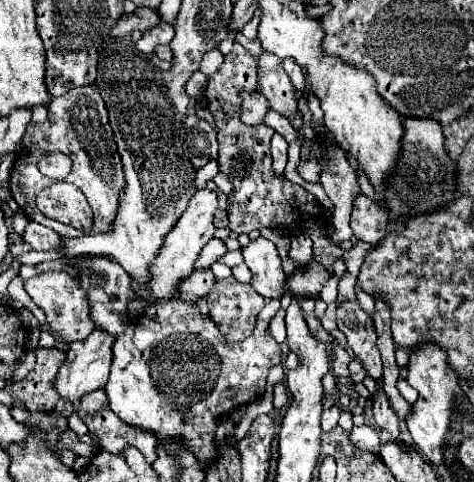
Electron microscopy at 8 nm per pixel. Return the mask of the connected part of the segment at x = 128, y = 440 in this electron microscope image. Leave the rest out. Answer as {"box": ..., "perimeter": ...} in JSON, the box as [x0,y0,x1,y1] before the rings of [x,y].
{"box":[76,390,156,464],"perimeter":[[[96,390],[88,396],[84,396],[80,402],[78,402],[78,408],[76,408],[76,414],[82,418],[82,422],[88,426],[88,434],[96,436],[94,440],[98,442],[98,448],[100,450],[106,450],[110,454],[122,454],[122,450],[126,446],[134,446],[138,448],[146,462],[152,464],[156,460],[156,436],[152,432],[144,432],[144,430],[138,430],[134,426],[128,426],[124,422],[120,422],[120,418],[108,408],[108,396],[104,394],[104,390]]]}

